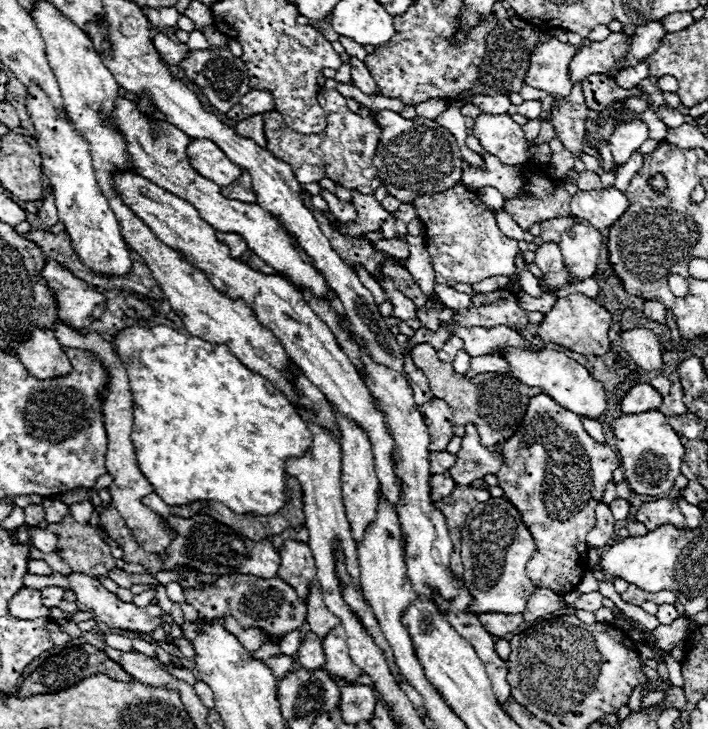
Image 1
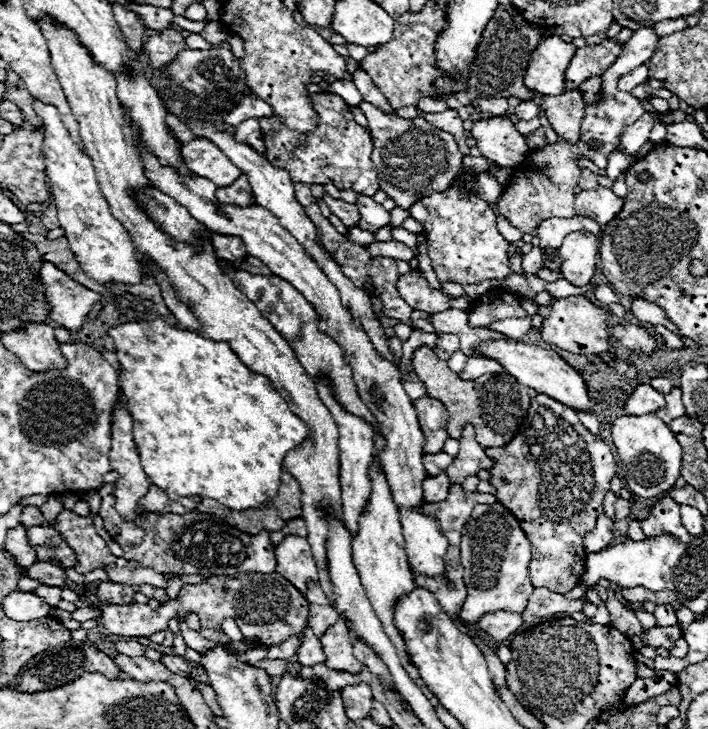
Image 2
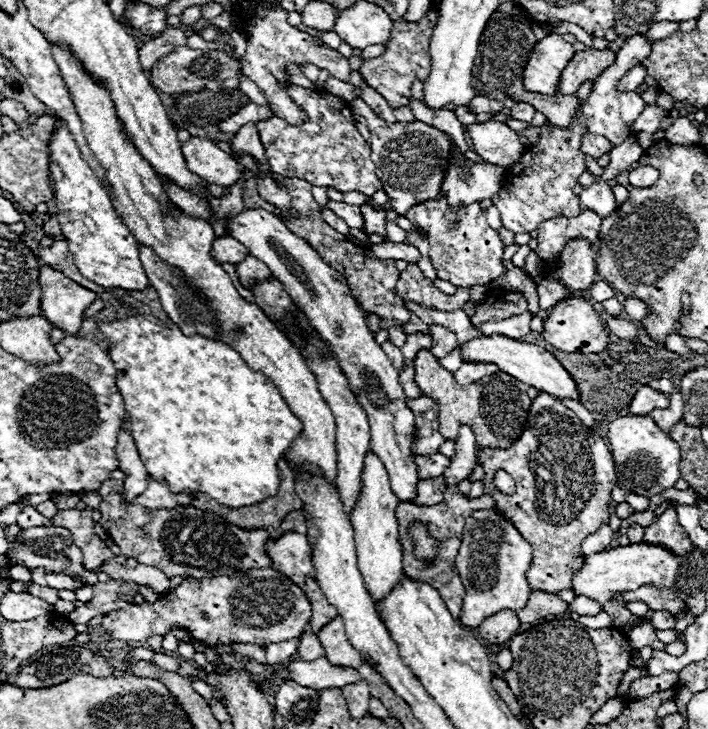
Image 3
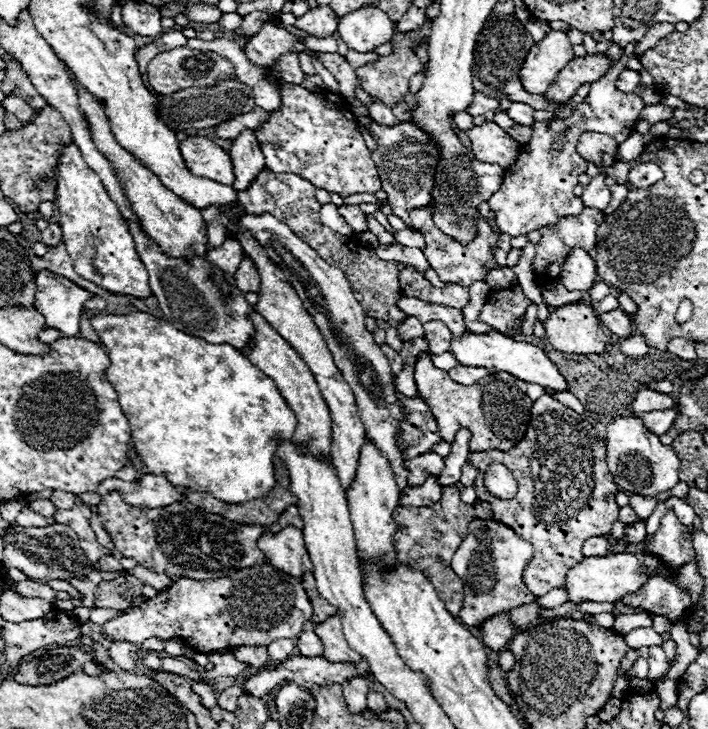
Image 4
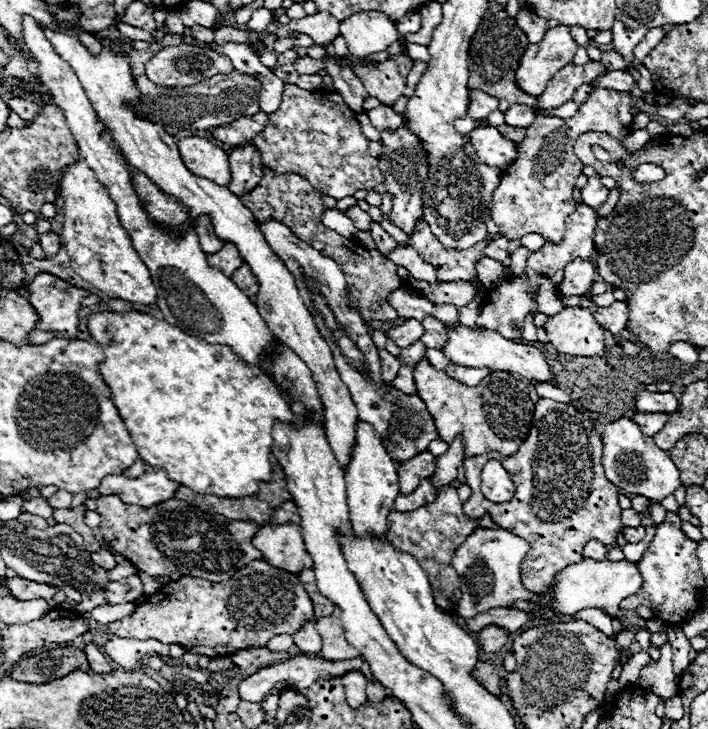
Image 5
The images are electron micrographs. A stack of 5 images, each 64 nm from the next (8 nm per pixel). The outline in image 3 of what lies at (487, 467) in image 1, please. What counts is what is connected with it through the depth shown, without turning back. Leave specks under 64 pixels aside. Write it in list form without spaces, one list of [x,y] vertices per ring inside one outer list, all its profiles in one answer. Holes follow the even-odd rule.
[[[460,426],[456,438],[456,454],[450,458],[450,466],[444,470],[444,480],[448,484],[460,484],[470,476],[472,468],[478,466],[478,444],[474,440],[474,432],[470,426]]]

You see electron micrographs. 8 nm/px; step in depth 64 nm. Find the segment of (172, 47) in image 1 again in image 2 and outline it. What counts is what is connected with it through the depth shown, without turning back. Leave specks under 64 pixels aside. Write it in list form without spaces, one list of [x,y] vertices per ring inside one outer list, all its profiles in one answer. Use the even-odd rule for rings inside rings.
[[[166,28],[164,32],[158,32],[158,34],[150,36],[148,42],[144,44],[144,48],[148,50],[148,54],[152,58],[152,66],[160,68],[160,66],[172,62],[178,56],[178,52],[182,52],[188,46],[176,30]]]

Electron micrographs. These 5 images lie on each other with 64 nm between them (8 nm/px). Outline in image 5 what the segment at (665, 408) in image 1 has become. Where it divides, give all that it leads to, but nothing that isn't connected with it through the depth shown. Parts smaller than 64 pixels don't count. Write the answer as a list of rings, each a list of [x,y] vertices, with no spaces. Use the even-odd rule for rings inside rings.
[[[654,412],[654,414],[634,414],[632,418],[636,424],[640,424],[642,432],[646,436],[654,436],[656,432],[660,432],[664,428],[664,424],[668,422],[668,416],[664,416],[662,412]]]

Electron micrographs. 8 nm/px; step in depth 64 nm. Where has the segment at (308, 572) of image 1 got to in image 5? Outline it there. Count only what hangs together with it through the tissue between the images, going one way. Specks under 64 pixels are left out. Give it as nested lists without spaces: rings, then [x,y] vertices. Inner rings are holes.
[[[286,522],[280,526],[266,524],[256,532],[252,544],[264,554],[264,560],[290,574],[312,568],[312,558],[304,548],[302,530],[298,524]]]

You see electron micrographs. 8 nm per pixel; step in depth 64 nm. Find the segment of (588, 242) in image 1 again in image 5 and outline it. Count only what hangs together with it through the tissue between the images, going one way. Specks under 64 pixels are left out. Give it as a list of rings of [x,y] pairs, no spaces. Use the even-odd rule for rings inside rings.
[[[572,260],[566,264],[564,268],[564,276],[560,282],[560,292],[568,294],[568,296],[582,296],[590,290],[590,286],[594,284],[594,264],[588,260]]]

